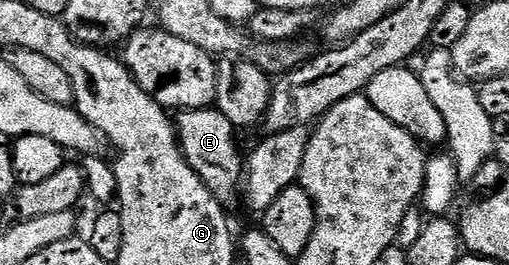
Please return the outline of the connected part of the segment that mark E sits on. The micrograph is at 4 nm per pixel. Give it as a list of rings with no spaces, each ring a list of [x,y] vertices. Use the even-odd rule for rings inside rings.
[[[215,107],[183,110],[175,118],[174,124],[184,158],[190,163],[190,167],[194,167],[202,183],[210,187],[210,191],[220,200],[221,205],[231,207],[236,200],[239,202],[242,197],[246,161],[242,153],[240,157],[240,149],[236,146],[236,136],[238,136],[236,126]]]

